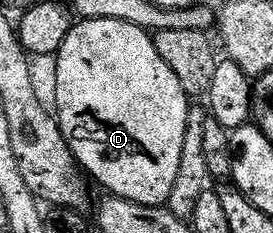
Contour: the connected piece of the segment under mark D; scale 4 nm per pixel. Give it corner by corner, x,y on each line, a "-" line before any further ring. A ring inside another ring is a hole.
81,18
70,23
69,33
63,38
53,62
54,105
52,104
52,107
55,109
59,130
67,146
73,151
74,160
90,177
93,175
105,187
106,193
140,204
164,205
171,194
171,182
175,182
175,174
179,170
179,150
183,150
183,130
187,126
191,100
185,95
179,78
175,78
175,70
171,70
171,66
167,66
167,62
159,58
159,50
155,50
152,35
146,29
135,26
131,22
123,22
119,18
91,18
90,20

